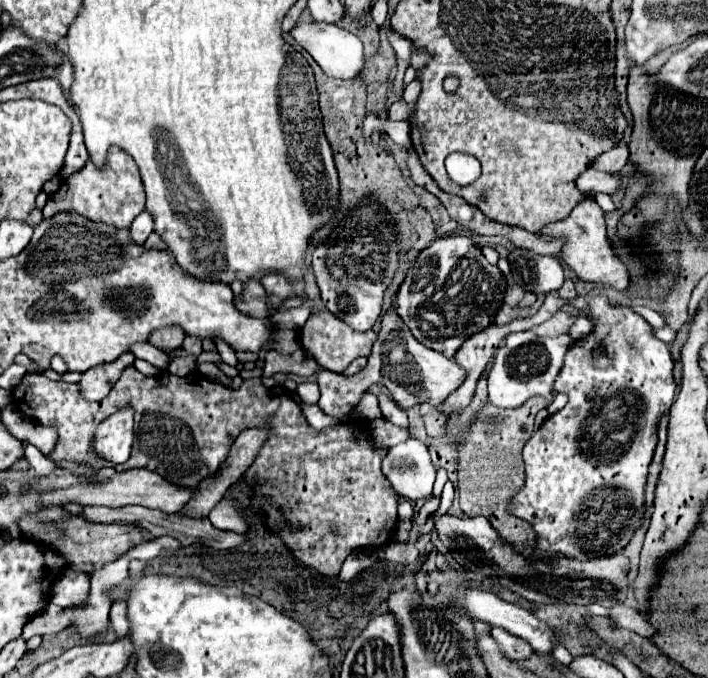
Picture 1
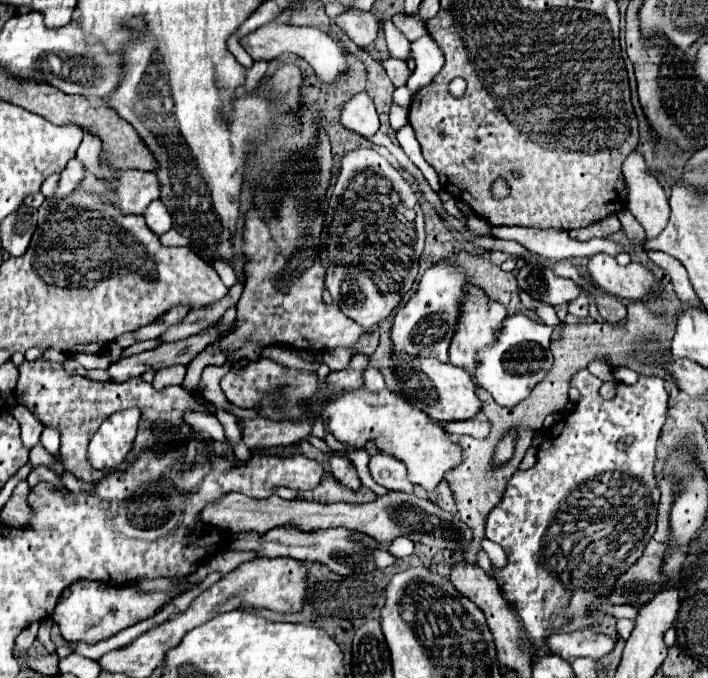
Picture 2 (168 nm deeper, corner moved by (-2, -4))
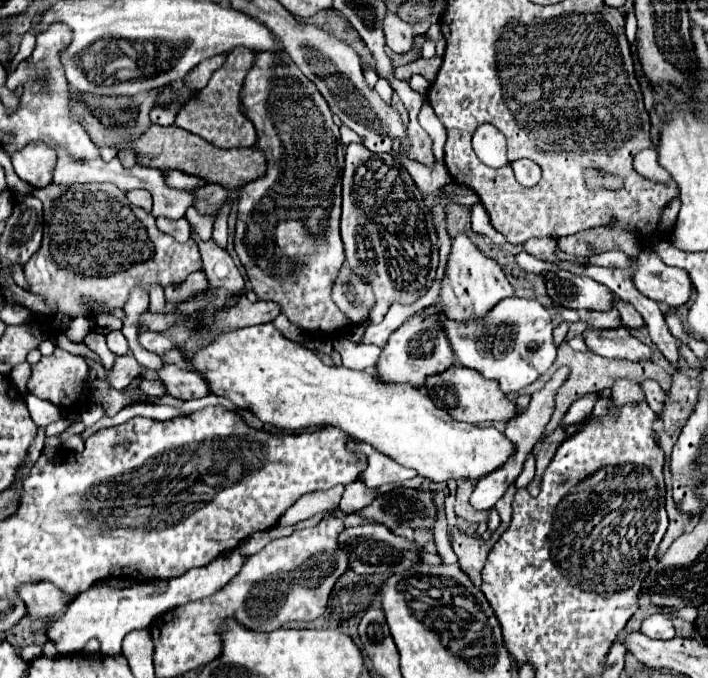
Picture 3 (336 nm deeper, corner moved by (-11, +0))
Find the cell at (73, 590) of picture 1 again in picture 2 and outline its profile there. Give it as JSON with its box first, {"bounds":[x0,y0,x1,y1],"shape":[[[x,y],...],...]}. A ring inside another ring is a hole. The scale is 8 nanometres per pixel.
{"bounds":[53,579,183,643],"shape":[[[81,579],[69,585],[59,599],[53,611],[53,621],[59,625],[61,635],[67,641],[85,641],[85,643],[97,643],[101,639],[107,639],[121,629],[135,625],[151,615],[155,615],[163,605],[167,605],[173,597],[177,597],[183,591],[179,587],[177,591],[151,591],[151,593],[139,593],[131,585],[103,585],[101,581],[89,581]]]}

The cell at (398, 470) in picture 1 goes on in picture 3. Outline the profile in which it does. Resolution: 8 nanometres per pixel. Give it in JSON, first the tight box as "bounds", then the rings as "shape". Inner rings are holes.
{"bounds":[348,441,416,489],"shape":[[[348,441],[348,448],[352,451],[366,453],[368,467],[362,473],[362,477],[364,477],[364,485],[370,489],[376,489],[376,487],[386,485],[386,483],[400,483],[400,481],[412,479],[416,475],[416,471],[402,467],[400,463],[392,461],[388,455],[376,451],[374,447],[366,443]]]}

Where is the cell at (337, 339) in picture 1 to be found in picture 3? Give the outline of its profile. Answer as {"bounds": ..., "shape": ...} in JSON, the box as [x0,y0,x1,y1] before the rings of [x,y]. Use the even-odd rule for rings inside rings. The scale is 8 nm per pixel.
{"bounds":[234,49,352,339],"shape":[[[284,49],[276,53],[254,53],[254,67],[246,75],[240,101],[242,113],[256,127],[258,147],[268,157],[268,171],[258,181],[252,181],[240,189],[234,249],[248,273],[252,289],[260,299],[280,303],[282,313],[316,339],[322,339],[322,335],[334,337],[352,325],[330,299],[332,281],[344,263],[344,245],[340,239],[344,145],[338,139],[338,125],[332,121],[332,111],[326,99],[294,65]]]}

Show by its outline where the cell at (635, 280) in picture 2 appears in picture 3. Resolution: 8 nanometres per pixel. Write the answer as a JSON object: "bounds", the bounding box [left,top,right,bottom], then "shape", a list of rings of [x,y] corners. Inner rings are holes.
{"bounds":[634,251,692,307],"shape":[[[642,251],[634,285],[642,295],[670,307],[684,305],[692,295],[692,281],[684,269],[668,267],[654,251]]]}

